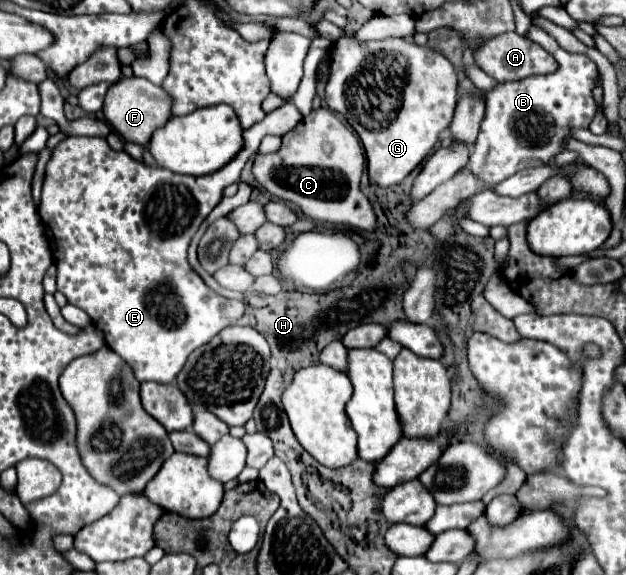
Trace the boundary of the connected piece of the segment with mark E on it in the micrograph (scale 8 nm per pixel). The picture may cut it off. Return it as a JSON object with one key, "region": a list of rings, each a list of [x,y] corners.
{"region":[[[286,102],[266,114],[262,122],[244,130],[244,146],[234,162],[228,162],[222,170],[206,176],[184,176],[140,164],[130,154],[112,150],[106,138],[70,136],[52,150],[52,158],[46,166],[40,216],[46,226],[57,268],[57,290],[68,298],[70,304],[80,306],[92,318],[92,324],[104,332],[106,344],[124,358],[124,362],[134,370],[138,382],[170,384],[196,348],[210,342],[222,328],[236,324],[244,314],[244,304],[240,300],[222,298],[200,280],[186,260],[186,250],[198,226],[222,198],[224,186],[238,182],[240,170],[258,150],[260,140],[268,134],[282,136],[300,120],[302,114],[296,106]]]}

